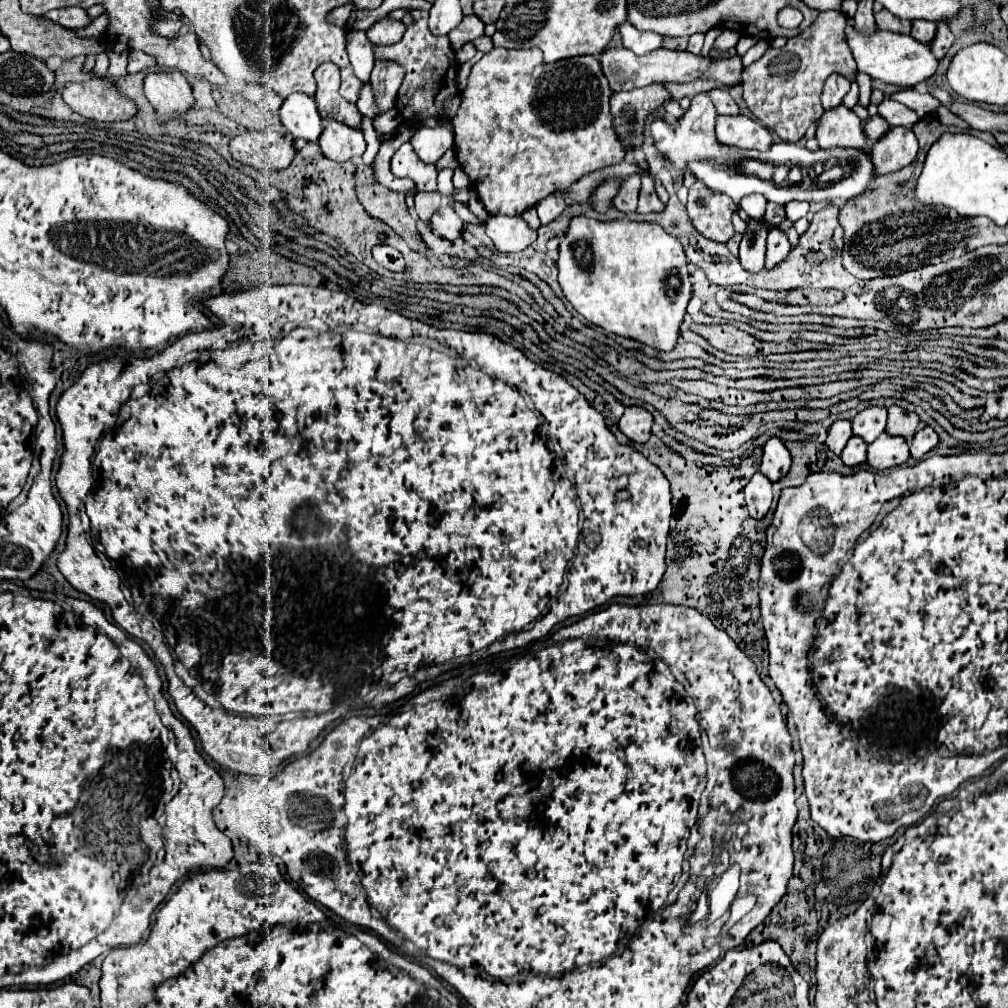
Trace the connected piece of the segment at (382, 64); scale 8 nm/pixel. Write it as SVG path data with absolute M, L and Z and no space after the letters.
M375 61L375 67L371 71L371 85L373 85L373 97L377 105L377 117L383 115L393 107L397 89L403 79L403 69L393 61Z

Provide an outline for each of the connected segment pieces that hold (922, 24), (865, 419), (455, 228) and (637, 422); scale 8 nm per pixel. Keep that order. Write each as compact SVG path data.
M915 19L915 21L911 21L911 25L913 25L911 27L911 35L915 39L919 39L923 43L929 43L933 39L933 35L935 35L935 23L925 21L925 19Z
M875 405L875 407L861 409L853 417L851 425L855 435L861 435L867 443L873 443L885 431L885 421L887 421L887 409Z
M445 203L445 205L437 211L437 215L431 217L431 227L433 227L435 233L439 233L439 235L443 235L445 239L453 241L453 239L461 237L463 221L455 215L453 207L451 207L449 203Z
M625 407L623 417L619 419L619 429L637 443L645 443L651 435L651 425L653 425L653 417L647 409L643 407Z

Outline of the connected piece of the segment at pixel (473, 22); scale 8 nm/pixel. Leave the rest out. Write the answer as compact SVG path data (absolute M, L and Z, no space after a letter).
M467 15L467 17L463 17L463 21L459 23L459 27L455 27L455 29L449 33L449 39L451 39L453 49L459 49L463 43L481 37L481 35L483 35L483 29L485 29L485 25L483 25L481 19L477 19L477 15Z

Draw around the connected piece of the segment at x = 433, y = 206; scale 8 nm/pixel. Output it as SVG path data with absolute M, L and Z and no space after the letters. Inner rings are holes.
M423 191L415 195L415 213L421 221L429 225L429 217L439 209L441 205L441 195L437 191Z

